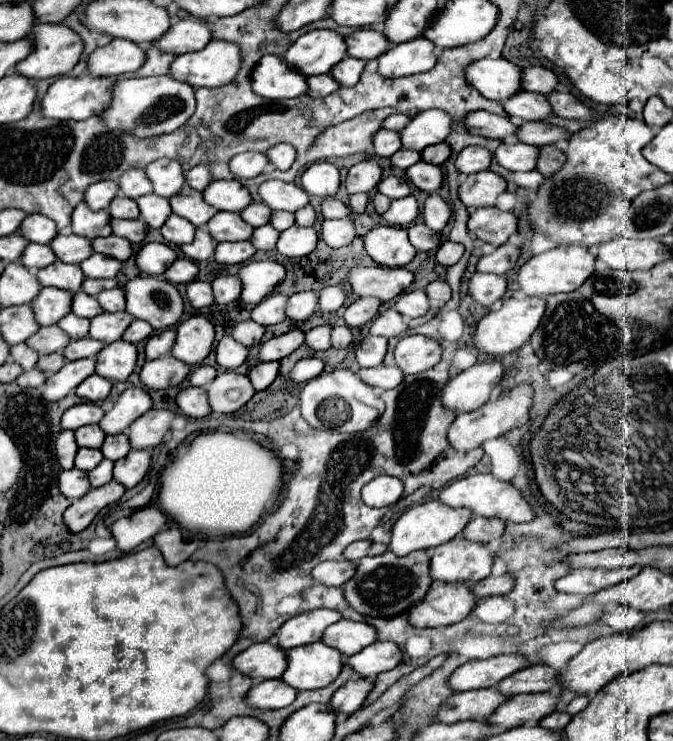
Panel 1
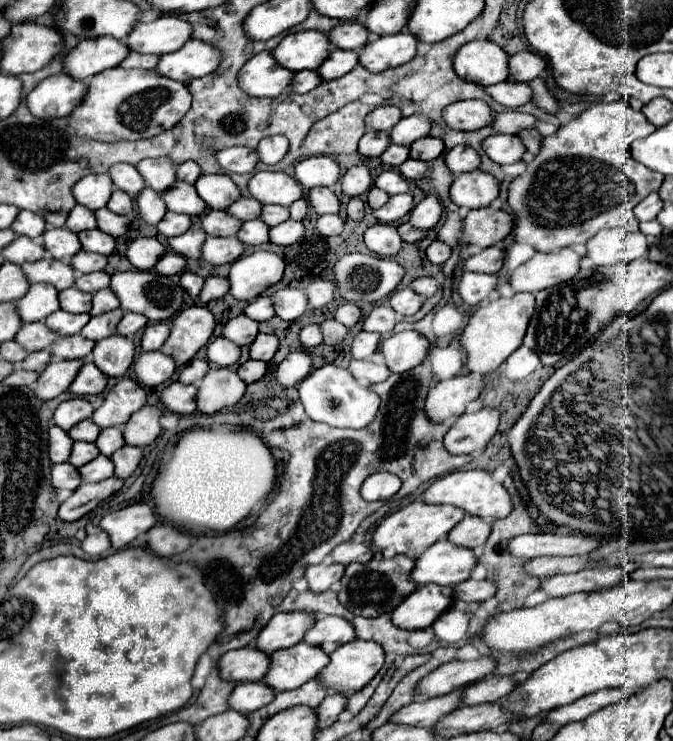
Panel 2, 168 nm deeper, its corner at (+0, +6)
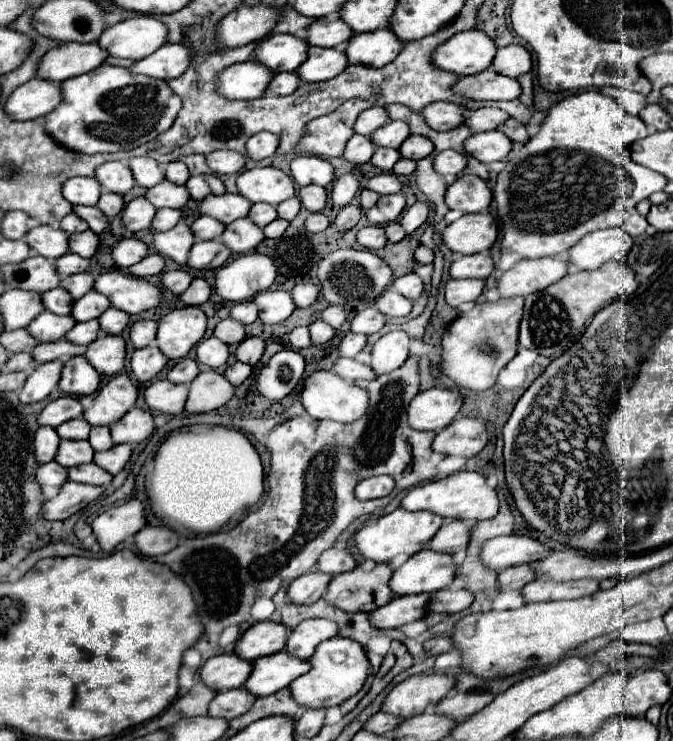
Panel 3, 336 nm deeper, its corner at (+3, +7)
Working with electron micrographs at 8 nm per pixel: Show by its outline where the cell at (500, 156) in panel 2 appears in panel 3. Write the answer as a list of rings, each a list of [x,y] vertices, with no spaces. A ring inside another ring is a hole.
[[[490,130],[470,136],[464,142],[464,150],[466,154],[474,156],[480,162],[494,162],[494,160],[504,160],[510,154],[512,142],[502,132]]]

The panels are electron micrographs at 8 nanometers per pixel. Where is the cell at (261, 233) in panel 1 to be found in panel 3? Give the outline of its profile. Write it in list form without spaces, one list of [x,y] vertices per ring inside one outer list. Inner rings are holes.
[[[240,218],[240,220],[228,224],[226,230],[220,234],[218,240],[230,252],[244,254],[244,252],[254,250],[264,240],[264,234],[262,234],[262,228],[258,228],[256,224],[252,224],[252,220]]]

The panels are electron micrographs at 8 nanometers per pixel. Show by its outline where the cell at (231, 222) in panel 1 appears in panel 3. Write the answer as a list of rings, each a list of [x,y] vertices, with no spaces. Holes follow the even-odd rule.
[[[210,216],[196,218],[190,228],[198,240],[214,240],[220,236],[220,232],[224,232],[224,224],[220,224],[218,220],[214,220]]]

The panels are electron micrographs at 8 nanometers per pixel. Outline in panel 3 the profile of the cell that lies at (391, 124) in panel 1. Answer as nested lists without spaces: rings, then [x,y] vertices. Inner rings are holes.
[[[374,106],[374,108],[364,110],[364,112],[358,116],[358,120],[356,120],[356,124],[354,124],[354,132],[356,132],[356,134],[362,134],[362,136],[370,136],[374,130],[378,130],[378,128],[380,128],[382,124],[386,124],[386,122],[390,122],[386,110]]]

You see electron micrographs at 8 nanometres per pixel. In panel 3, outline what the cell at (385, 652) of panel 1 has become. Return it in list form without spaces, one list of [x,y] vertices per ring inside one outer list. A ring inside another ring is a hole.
[[[340,636],[320,642],[308,664],[310,664],[310,672],[302,674],[290,684],[292,698],[306,708],[332,708],[352,698],[364,686],[370,668],[370,662],[362,646],[356,640],[340,638]]]

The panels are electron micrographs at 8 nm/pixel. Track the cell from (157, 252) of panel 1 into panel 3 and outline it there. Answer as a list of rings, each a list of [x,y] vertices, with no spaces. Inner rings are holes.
[[[138,238],[120,240],[112,250],[112,258],[120,268],[128,268],[130,264],[140,262],[146,254],[148,254],[148,246]]]

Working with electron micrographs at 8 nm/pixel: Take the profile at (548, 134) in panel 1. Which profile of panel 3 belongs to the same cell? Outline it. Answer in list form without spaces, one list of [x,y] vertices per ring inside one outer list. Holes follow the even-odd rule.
[[[478,108],[466,112],[464,126],[472,128],[472,132],[486,132],[486,130],[496,130],[498,124],[502,124],[506,118],[508,114],[498,108]]]

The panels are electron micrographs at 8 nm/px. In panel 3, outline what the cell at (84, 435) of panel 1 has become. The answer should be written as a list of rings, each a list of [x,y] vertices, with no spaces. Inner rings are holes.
[[[74,418],[56,428],[58,436],[64,440],[86,440],[90,432],[90,424],[84,418]]]

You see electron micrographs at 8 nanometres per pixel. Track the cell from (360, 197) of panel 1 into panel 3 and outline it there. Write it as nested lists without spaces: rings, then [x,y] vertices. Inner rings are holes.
[[[348,204],[338,212],[334,226],[336,226],[336,230],[346,232],[346,230],[352,230],[358,224],[358,220],[360,220],[360,208],[354,204]]]

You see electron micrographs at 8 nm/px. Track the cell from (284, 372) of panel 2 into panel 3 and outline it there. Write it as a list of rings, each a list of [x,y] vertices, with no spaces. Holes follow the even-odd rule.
[[[294,350],[274,354],[256,378],[256,390],[266,400],[282,400],[288,396],[304,374],[304,358]]]

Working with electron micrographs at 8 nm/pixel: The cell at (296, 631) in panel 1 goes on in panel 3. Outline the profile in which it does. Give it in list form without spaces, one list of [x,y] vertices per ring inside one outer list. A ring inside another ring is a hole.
[[[258,622],[250,626],[236,642],[236,654],[248,662],[276,654],[288,640],[288,628],[276,622]]]

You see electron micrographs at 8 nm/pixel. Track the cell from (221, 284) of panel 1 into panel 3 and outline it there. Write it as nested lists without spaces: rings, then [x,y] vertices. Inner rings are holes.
[[[194,278],[192,284],[188,286],[188,290],[182,292],[178,298],[186,306],[200,306],[200,304],[204,304],[210,298],[210,292],[212,292],[212,288],[206,284],[206,280]]]

